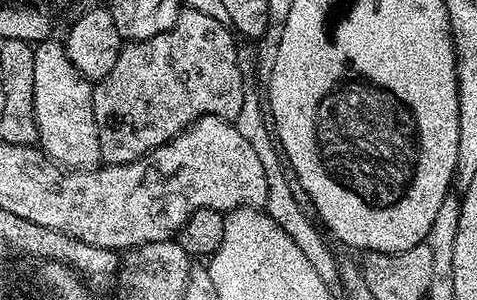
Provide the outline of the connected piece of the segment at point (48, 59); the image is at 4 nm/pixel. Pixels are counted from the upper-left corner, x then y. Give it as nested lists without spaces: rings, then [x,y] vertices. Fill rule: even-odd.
[[[45,40],[33,49],[34,96],[32,115],[36,121],[39,149],[64,168],[96,168],[101,165],[98,124],[94,124],[93,83],[74,68],[60,40]]]

